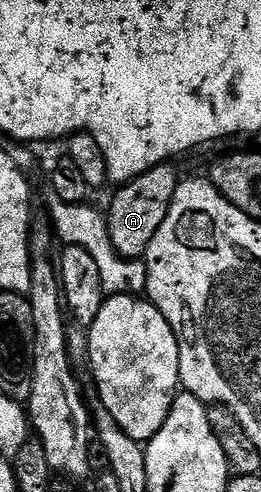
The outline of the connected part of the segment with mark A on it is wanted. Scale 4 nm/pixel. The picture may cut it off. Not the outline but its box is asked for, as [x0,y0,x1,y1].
[105,164,181,259]

